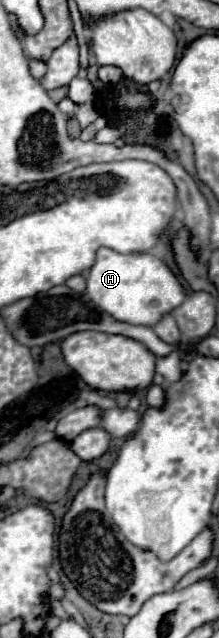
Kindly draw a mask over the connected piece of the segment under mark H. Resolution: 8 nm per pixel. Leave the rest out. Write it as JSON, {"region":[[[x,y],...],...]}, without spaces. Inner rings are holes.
{"region":[[[107,247],[97,251],[97,259],[87,275],[87,297],[105,313],[125,323],[141,323],[153,327],[165,313],[173,311],[185,301],[183,287],[171,269],[151,253],[117,253]]]}

